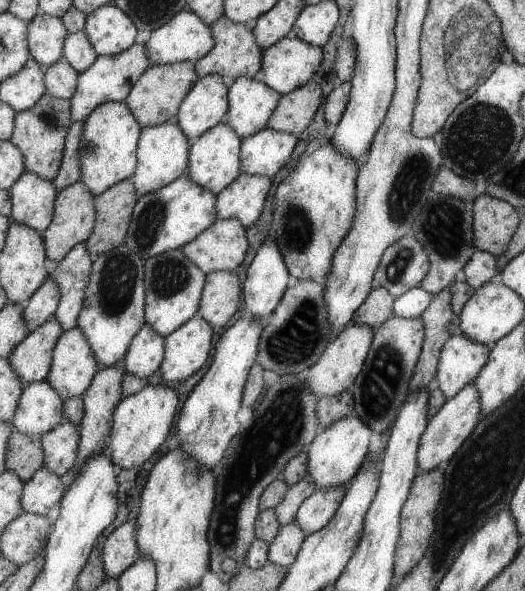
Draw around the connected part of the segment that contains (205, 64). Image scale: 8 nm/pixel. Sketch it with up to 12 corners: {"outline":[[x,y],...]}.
{"outline":[[223,16],[217,43],[196,62],[200,77],[231,87],[261,75],[264,49],[253,25]]}

